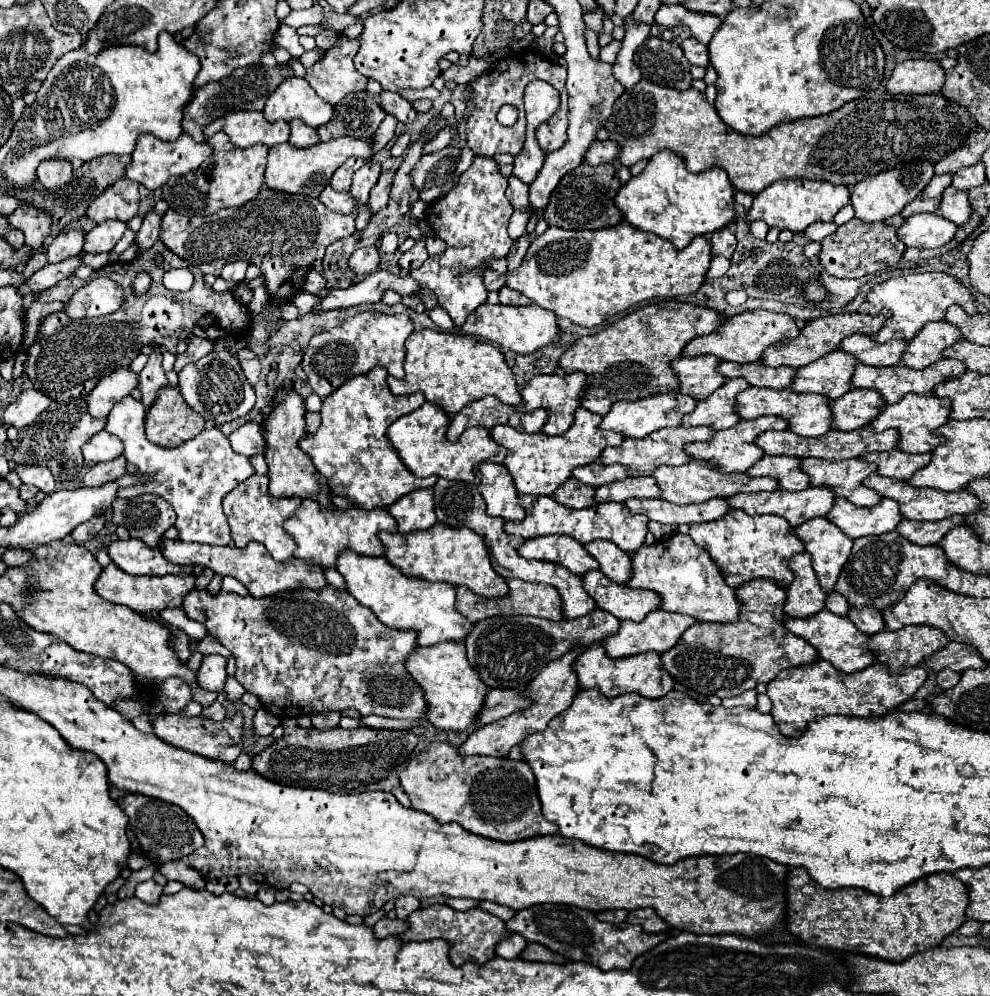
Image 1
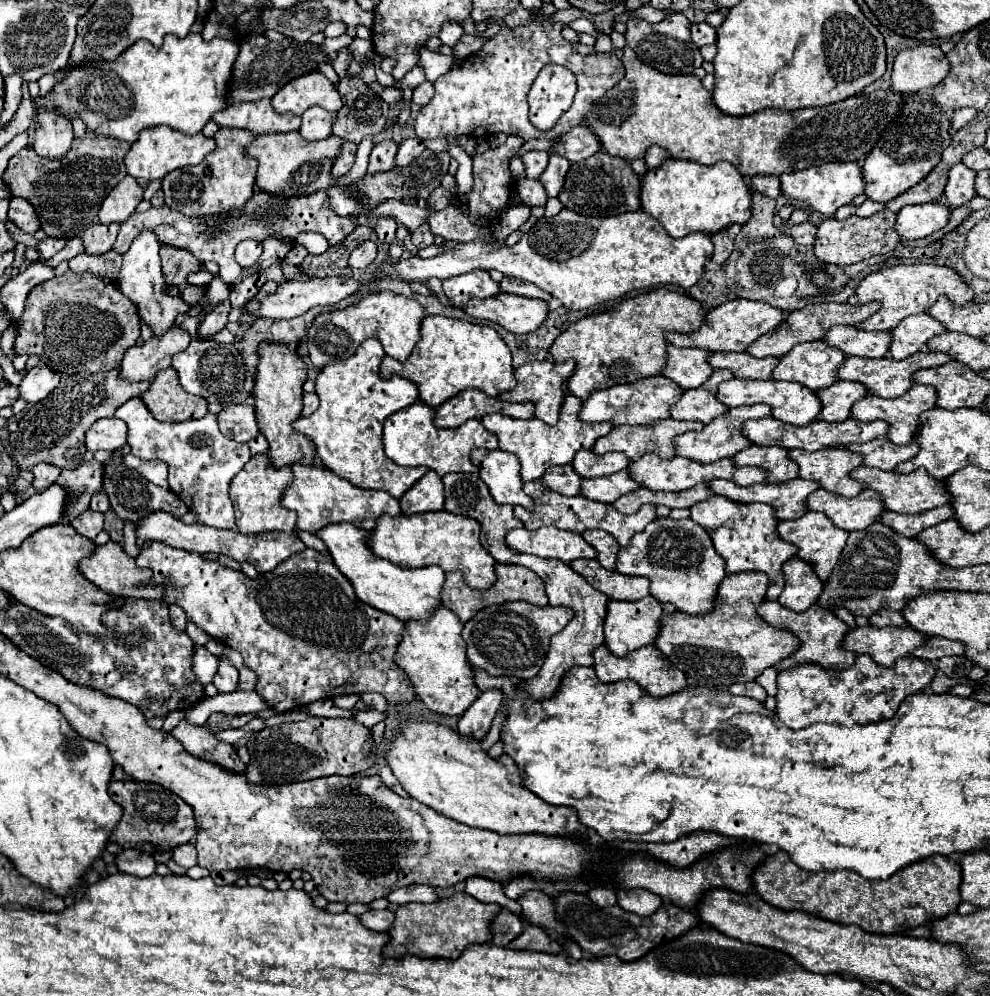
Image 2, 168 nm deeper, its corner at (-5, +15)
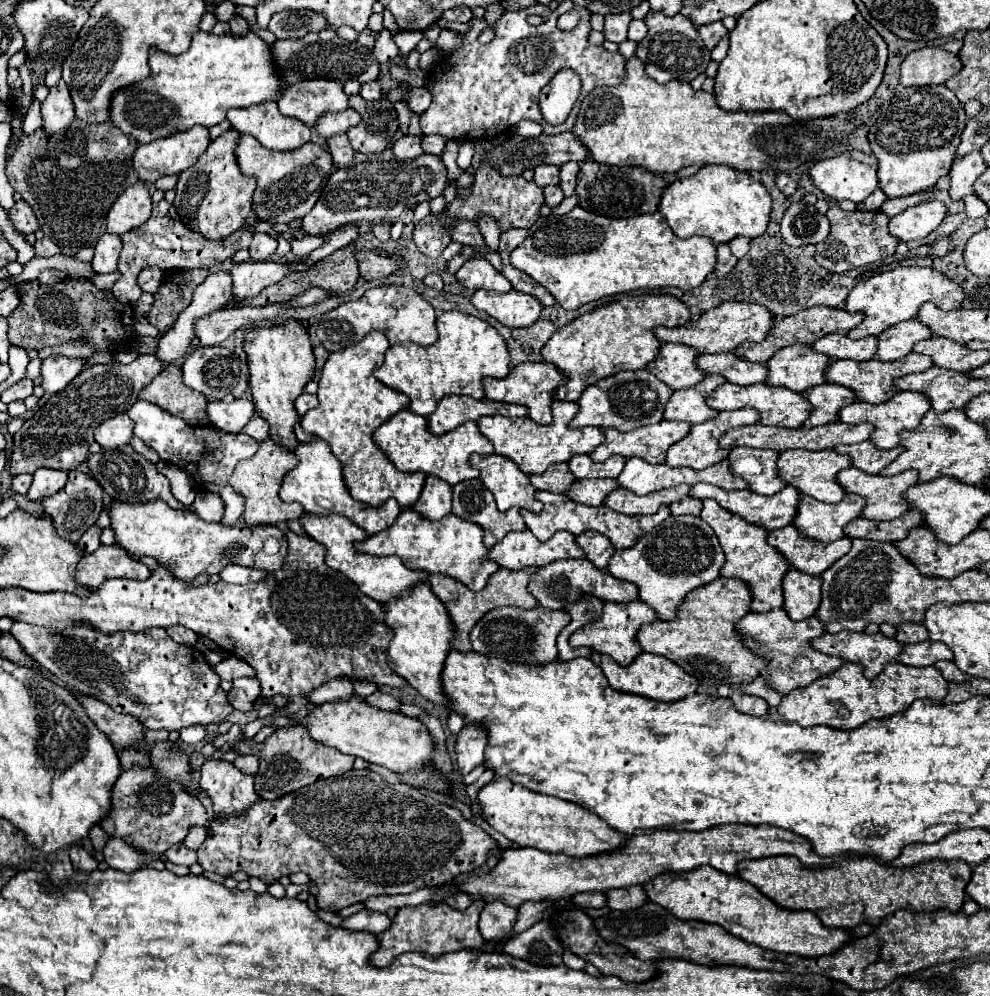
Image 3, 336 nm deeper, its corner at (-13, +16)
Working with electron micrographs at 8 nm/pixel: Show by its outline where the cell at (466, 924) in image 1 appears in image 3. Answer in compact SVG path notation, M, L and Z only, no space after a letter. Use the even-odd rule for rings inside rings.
M474 900L466 910L450 908L446 902L442 904L420 904L420 906L408 906L400 908L398 914L392 918L392 926L384 932L380 932L378 938L378 950L370 956L370 966L386 968L392 964L392 960L404 952L422 952L432 956L442 956L456 950L478 950L484 944L484 938L478 932L478 916L480 908L484 906L482 900Z

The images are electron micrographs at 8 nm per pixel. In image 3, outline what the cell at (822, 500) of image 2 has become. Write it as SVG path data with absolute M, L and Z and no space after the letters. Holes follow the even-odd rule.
M846 494L836 504L824 504L824 502L812 500L810 496L800 496L798 512L792 524L796 524L798 532L810 540L834 542L844 536L842 534L844 526L850 520L858 518L860 508L864 508L864 500L852 494Z

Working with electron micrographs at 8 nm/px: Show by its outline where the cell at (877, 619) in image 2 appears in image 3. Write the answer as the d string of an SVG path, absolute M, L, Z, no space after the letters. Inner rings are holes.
M900 624L896 640L900 640L902 644L924 642L924 640L928 640L928 630L922 624Z

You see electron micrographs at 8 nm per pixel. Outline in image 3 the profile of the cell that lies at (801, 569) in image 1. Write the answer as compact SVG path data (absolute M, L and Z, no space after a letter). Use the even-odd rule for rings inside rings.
M788 570L782 580L782 588L784 588L784 610L790 620L800 622L816 614L822 598L820 578Z

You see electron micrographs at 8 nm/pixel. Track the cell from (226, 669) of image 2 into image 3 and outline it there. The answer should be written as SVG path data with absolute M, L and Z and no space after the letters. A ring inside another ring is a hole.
M236 678L232 690L228 692L230 704L240 712L250 712L260 698L260 682L252 678Z

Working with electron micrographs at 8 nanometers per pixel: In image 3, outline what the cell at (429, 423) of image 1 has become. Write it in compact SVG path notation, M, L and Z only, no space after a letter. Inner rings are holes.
M400 410L390 420L386 420L380 428L374 432L374 444L388 456L388 460L400 470L400 472L424 472L434 474L448 482L450 486L478 478L476 468L468 464L468 456L478 454L492 454L492 444L484 440L480 430L476 428L476 422L464 422L460 428L450 430L442 436L434 436L428 432L426 420L422 416L412 414L410 410Z

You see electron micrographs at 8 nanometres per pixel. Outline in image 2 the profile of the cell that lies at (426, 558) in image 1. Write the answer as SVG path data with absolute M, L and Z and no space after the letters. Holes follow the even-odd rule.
M448 511L420 513L420 515L380 515L376 529L368 537L368 545L376 557L388 559L400 567L428 567L438 565L446 573L462 571L472 589L488 589L496 581L494 557L480 545L480 523L470 517L452 515Z

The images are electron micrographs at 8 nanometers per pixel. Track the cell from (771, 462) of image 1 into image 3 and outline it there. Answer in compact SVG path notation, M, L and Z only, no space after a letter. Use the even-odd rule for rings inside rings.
M738 446L730 450L728 462L730 462L732 474L748 482L750 492L772 496L786 486L786 484L780 484L780 476L776 476L776 456L778 452L772 452L772 450Z

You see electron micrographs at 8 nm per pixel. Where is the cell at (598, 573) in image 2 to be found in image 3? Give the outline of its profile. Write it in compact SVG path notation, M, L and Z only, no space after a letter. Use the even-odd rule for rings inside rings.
M584 558L556 560L554 564L538 568L532 574L532 580L528 582L528 592L546 610L566 610L568 604L576 604L580 600L580 596L584 596L584 594L594 594L602 602L616 602L616 604L628 604L628 602L638 600L634 584L628 584L624 580L616 580L608 572L592 568L592 564L588 564L588 560L584 560Z

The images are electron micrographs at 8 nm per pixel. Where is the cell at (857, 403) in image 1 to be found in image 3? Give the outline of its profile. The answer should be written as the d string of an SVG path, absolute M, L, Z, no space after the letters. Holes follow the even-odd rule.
M820 384L802 392L802 396L810 402L812 412L804 422L804 428L824 426L838 420L838 412L842 406L848 406L856 400L850 388L838 384Z

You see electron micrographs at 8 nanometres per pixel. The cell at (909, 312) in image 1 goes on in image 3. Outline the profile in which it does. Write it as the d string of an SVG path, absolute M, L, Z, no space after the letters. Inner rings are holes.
M920 266L896 268L890 272L876 274L870 280L856 284L846 298L846 306L844 306L846 312L852 312L852 314L862 312L864 314L864 320L856 328L852 328L846 336L850 336L852 340L876 336L884 328L890 328L898 322L916 318L918 308L924 302L932 302L940 310L956 310L956 308L960 308L960 302L962 302L962 288L958 288L952 280L948 280L940 272L936 272L932 268L920 268Z

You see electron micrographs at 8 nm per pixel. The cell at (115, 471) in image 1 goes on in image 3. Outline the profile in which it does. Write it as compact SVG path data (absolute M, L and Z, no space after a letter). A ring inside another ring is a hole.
M72 470L70 476L68 476L66 486L62 488L62 492L54 494L50 498L44 498L42 500L42 508L44 508L44 514L54 520L54 528L56 528L58 536L68 540L68 542L72 542L72 544L76 544L80 540L80 536L98 520L98 514L104 508L102 494L104 492L96 484L96 480L92 480L88 474Z

